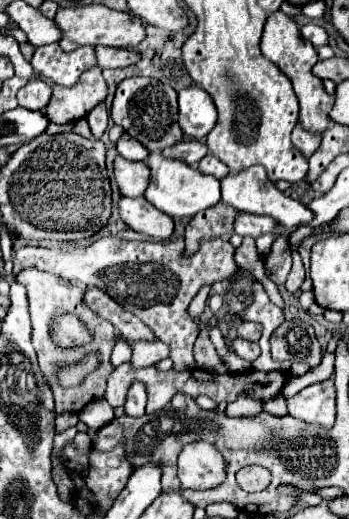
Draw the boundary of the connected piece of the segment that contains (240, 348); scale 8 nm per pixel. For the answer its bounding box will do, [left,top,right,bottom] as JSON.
[232,337,260,361]

